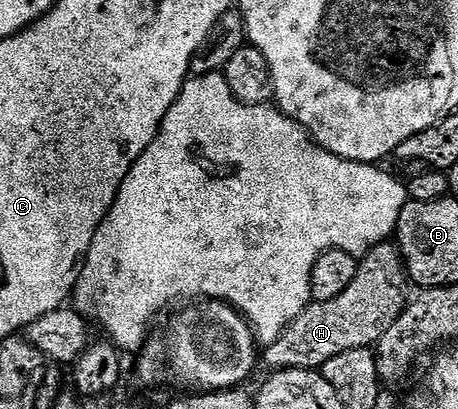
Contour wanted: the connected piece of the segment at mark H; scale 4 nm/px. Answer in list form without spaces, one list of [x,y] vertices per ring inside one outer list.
[[[394,242],[378,244],[361,257],[356,278],[343,293],[336,294],[336,298],[328,298],[328,302],[314,300],[282,331],[275,344],[265,345],[264,364],[266,360],[270,370],[321,370],[328,358],[336,358],[336,354],[344,354],[344,350],[377,345],[388,326],[392,326],[392,322],[396,322],[406,309],[406,284],[408,277],[402,249]]]

